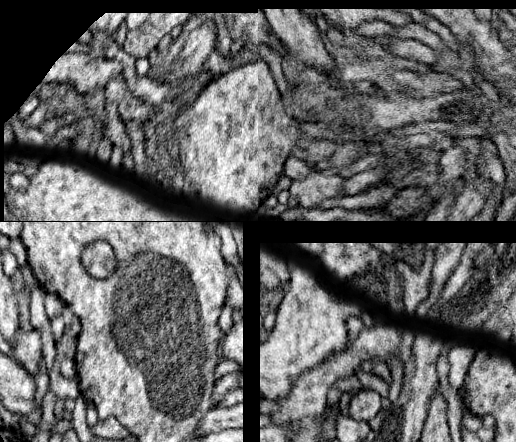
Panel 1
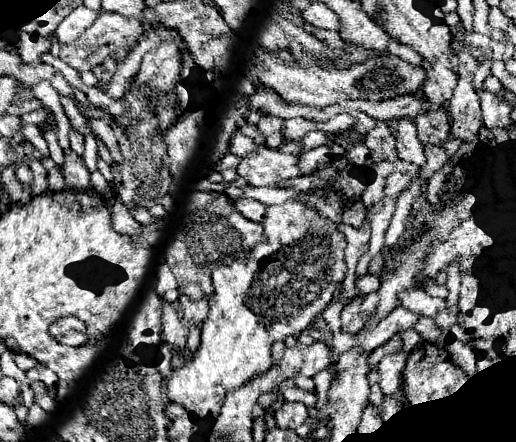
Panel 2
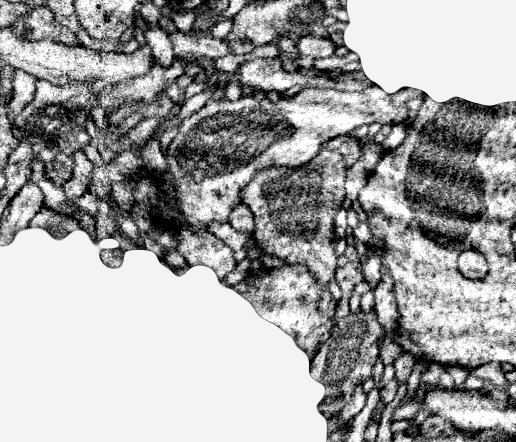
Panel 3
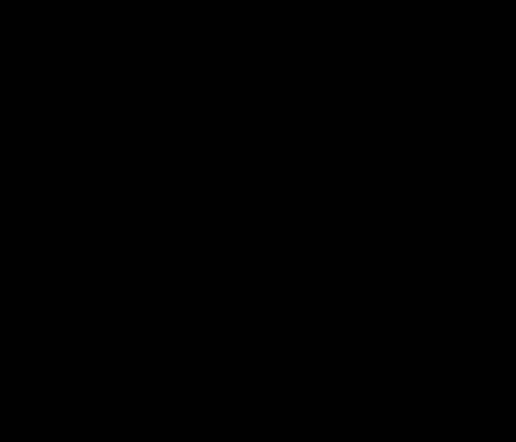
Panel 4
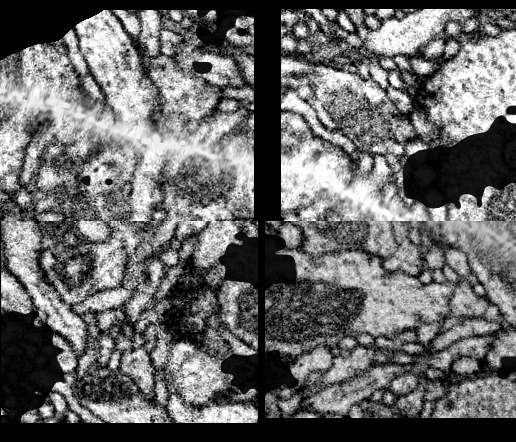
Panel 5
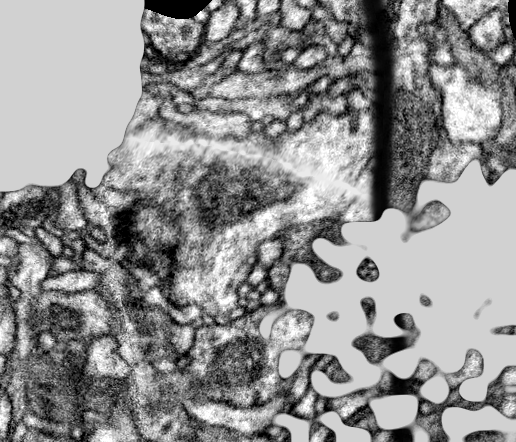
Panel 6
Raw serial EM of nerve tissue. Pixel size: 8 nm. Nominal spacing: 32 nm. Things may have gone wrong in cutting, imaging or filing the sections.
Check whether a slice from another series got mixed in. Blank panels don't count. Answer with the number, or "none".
none

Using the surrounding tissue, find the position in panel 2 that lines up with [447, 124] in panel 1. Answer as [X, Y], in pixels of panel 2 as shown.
[366, 103]

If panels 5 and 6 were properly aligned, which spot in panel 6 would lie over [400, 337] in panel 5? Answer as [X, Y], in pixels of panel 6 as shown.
[329, 111]

